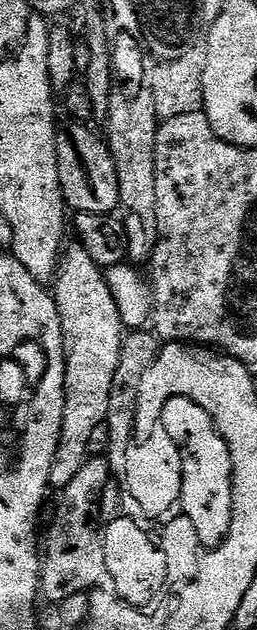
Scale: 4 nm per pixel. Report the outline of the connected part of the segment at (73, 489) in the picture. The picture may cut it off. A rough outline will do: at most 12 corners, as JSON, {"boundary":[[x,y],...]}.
{"boundary":[[91,456],[60,491],[40,561],[53,603],[106,577],[98,529],[110,465]]}

